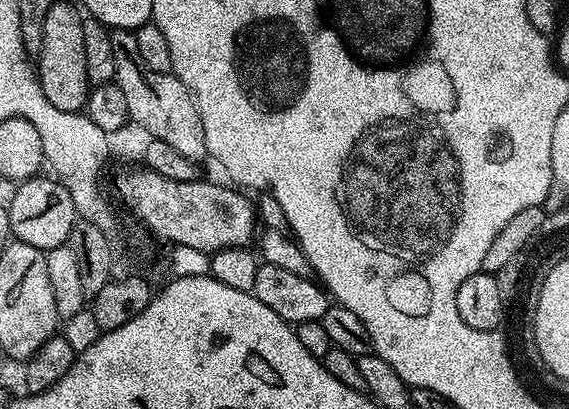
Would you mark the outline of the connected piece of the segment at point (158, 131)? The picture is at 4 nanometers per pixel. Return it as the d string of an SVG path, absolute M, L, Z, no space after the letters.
M111 30L111 39L113 60L117 64L114 82L125 95L131 121L141 124L153 138L177 148L181 156L197 164L202 163L202 158L208 157L205 128L189 88L173 72L153 72L153 68L148 68L145 60L141 60L141 52L137 49L137 40L132 31Z

